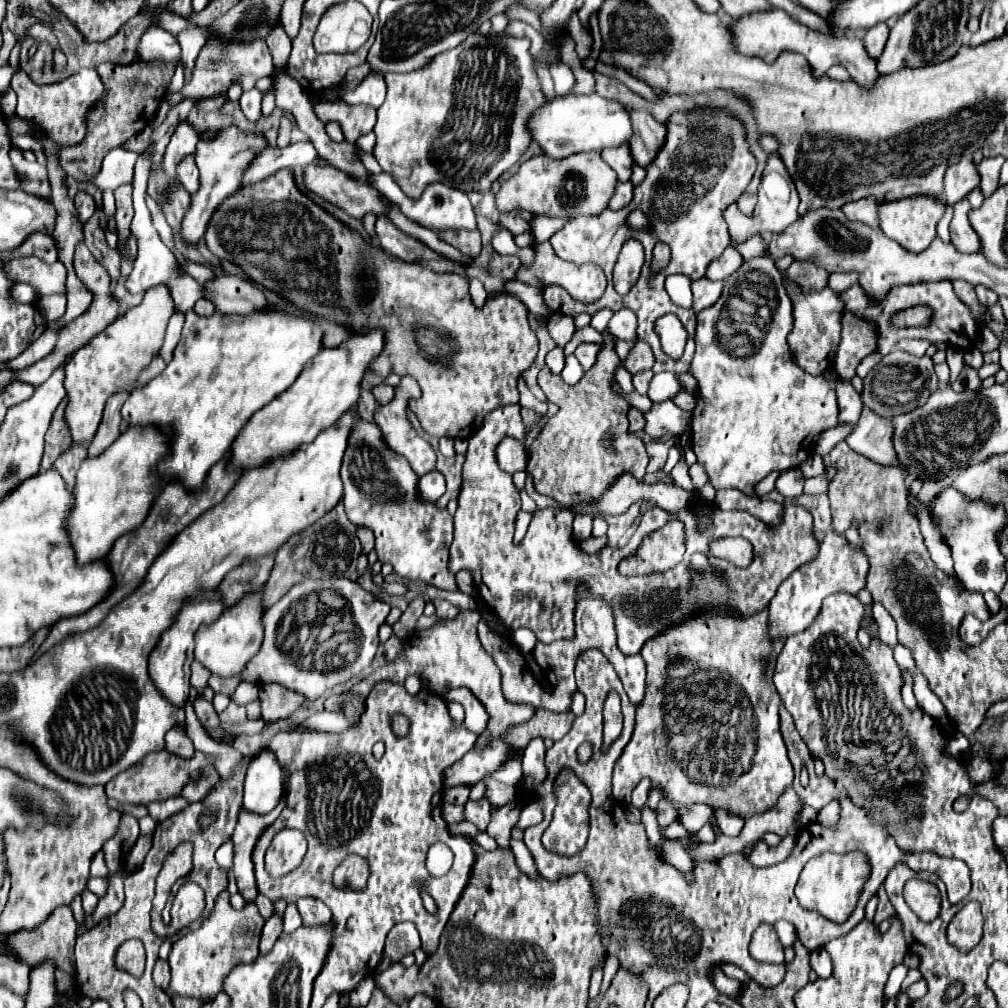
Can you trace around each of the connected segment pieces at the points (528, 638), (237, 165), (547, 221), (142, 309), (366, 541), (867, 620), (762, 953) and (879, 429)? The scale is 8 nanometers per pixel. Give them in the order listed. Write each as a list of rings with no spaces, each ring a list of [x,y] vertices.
[[[520,628],[520,630],[514,630],[512,632],[512,638],[514,638],[514,644],[524,652],[524,654],[530,654],[534,644],[538,642],[538,638],[534,636],[534,632],[530,632],[528,628]]]
[[[234,124],[220,128],[216,132],[214,140],[210,140],[208,144],[204,144],[202,140],[198,142],[196,166],[200,168],[200,188],[196,194],[192,194],[192,206],[188,208],[186,218],[182,220],[182,240],[186,244],[196,244],[204,236],[206,224],[210,222],[210,216],[222,204],[222,200],[226,196],[230,196],[230,192],[236,192],[244,168],[254,158],[254,152],[264,146],[266,146],[266,142],[262,136],[246,134],[246,132],[238,130]]]
[[[536,216],[534,222],[532,222],[532,232],[534,232],[534,236],[536,236],[536,242],[546,242],[554,232],[562,230],[566,222],[568,222],[568,220],[562,220],[562,218],[554,220],[554,218]]]
[[[150,288],[150,292],[144,294],[140,306],[132,308],[124,318],[114,320],[106,330],[94,336],[82,350],[78,350],[70,358],[70,362],[64,364],[64,388],[70,398],[66,408],[66,422],[72,432],[72,440],[90,440],[98,430],[108,396],[112,396],[120,388],[134,384],[140,370],[146,368],[154,356],[158,356],[172,312],[174,304],[168,294],[168,288]]]
[[[360,528],[358,530],[358,538],[360,538],[360,544],[362,544],[362,554],[368,554],[374,548],[374,536],[372,536],[372,532]]]
[[[866,608],[866,614],[864,614],[862,622],[860,622],[860,628],[868,630],[868,632],[870,632],[870,638],[878,638],[878,626],[876,626],[876,622],[874,622],[874,618],[872,618],[870,608]]]
[[[762,924],[749,944],[750,956],[758,962],[766,962],[766,964],[782,964],[784,962],[784,952],[782,952],[782,944],[778,942],[778,936],[774,932],[772,926]]]
[[[864,406],[862,416],[852,426],[852,432],[846,436],[844,442],[868,460],[874,460],[878,464],[898,464],[892,446],[892,432],[894,428],[890,420],[876,416],[870,408]]]

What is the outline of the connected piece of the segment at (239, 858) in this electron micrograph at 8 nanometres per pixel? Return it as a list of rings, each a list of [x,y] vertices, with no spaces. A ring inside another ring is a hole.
[[[284,796],[280,800],[280,804],[266,816],[258,816],[258,814],[248,814],[248,812],[240,812],[232,842],[234,842],[234,876],[236,876],[236,884],[238,884],[238,892],[242,894],[242,898],[246,902],[254,902],[258,896],[256,890],[256,880],[254,880],[254,864],[252,864],[252,852],[254,852],[254,844],[258,842],[258,836],[264,832],[266,826],[270,826],[280,810],[284,808]]]

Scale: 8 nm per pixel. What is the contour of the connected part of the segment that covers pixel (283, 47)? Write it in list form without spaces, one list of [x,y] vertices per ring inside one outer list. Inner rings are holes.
[[[282,24],[278,28],[274,28],[274,32],[270,32],[270,36],[266,38],[266,44],[270,46],[270,52],[272,52],[272,58],[274,58],[274,64],[280,68],[286,64],[286,58],[290,54],[290,38],[286,36]]]

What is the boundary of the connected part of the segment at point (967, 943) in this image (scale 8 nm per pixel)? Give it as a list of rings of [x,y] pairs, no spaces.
[[[970,901],[950,920],[946,934],[948,934],[948,942],[954,948],[962,952],[970,952],[978,944],[978,940],[981,940],[983,919],[980,911],[978,902]]]

